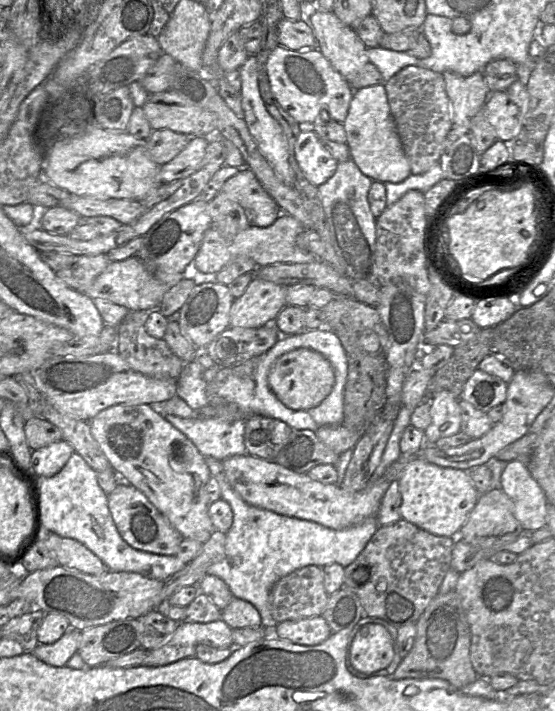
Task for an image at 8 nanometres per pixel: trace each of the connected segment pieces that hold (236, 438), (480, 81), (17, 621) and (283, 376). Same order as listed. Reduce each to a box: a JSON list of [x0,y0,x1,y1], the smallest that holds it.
[[165,415,247,461],[443,71,490,132],[1,609,45,652],[268,348,335,410]]

